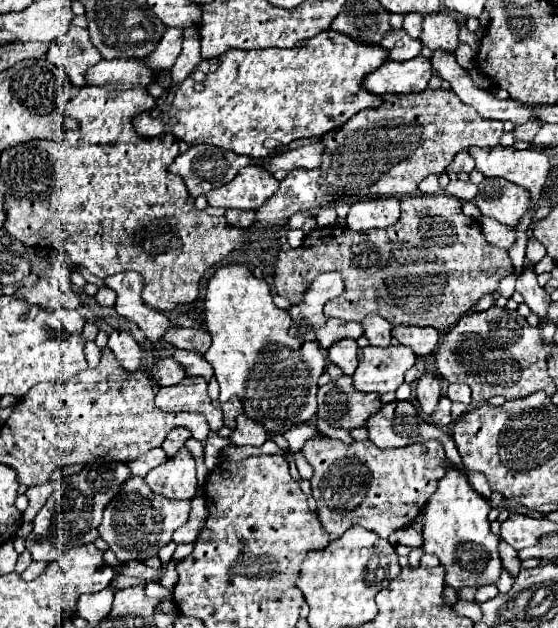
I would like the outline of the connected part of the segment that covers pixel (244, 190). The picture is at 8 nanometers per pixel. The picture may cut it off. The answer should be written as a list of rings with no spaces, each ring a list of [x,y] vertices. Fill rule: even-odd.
[[[247,165],[233,181],[225,183],[221,189],[213,189],[213,193],[207,193],[205,197],[211,207],[259,209],[277,189],[279,181],[271,173],[257,165]]]

